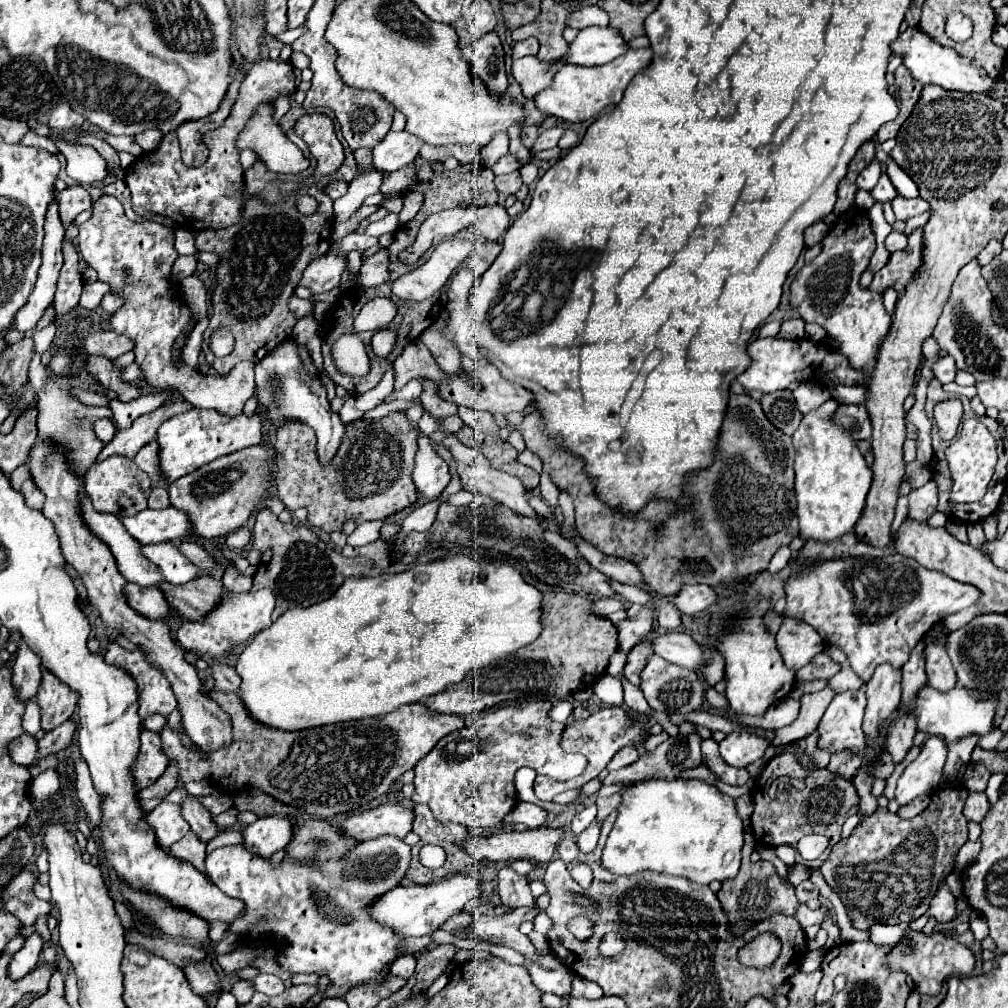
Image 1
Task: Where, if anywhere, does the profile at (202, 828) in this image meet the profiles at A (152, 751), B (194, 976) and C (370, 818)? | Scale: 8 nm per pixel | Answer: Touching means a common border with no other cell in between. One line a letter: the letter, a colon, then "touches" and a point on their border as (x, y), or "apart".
A: apart
B: apart
C: apart

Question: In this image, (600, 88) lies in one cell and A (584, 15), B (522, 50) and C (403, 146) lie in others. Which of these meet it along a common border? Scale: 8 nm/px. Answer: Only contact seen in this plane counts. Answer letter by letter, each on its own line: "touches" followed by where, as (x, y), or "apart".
A: apart
B: apart
C: apart

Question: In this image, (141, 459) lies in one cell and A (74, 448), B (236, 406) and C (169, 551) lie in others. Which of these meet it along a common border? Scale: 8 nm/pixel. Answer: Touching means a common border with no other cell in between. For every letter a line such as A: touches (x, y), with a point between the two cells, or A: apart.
A: apart
B: apart
C: apart

